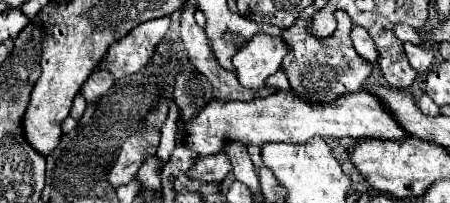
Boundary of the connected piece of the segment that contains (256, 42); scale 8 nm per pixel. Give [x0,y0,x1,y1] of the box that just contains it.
[232,33,288,89]

